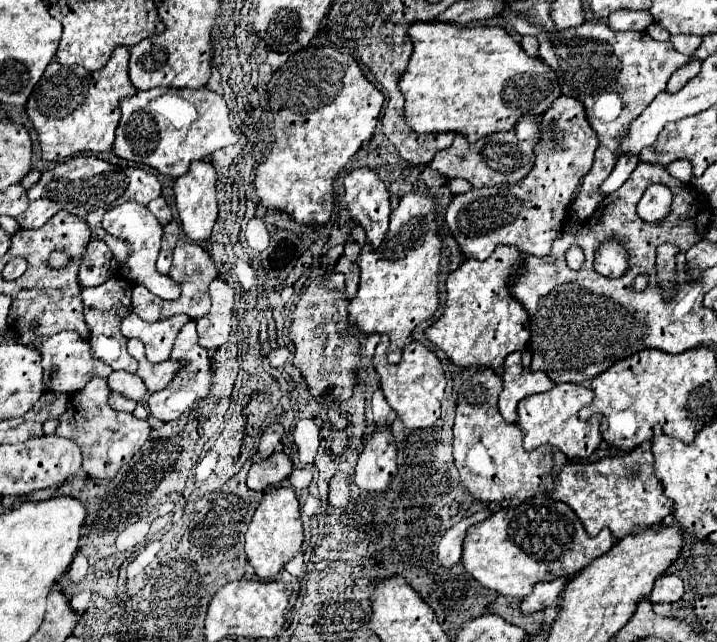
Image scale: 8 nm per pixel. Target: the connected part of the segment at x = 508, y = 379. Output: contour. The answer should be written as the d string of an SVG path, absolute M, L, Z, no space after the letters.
M515 351L505 359L505 373L503 373L503 391L499 395L499 411L507 423L517 421L517 403L535 393L549 391L555 383L539 371L525 369L521 365L521 353Z

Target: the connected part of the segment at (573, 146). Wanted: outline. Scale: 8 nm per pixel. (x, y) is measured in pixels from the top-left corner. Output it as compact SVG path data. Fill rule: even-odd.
M567 95L559 97L555 107L551 107L543 115L543 121L539 123L539 141L535 145L535 163L527 177L523 177L515 185L495 185L495 187L471 189L471 191L459 193L451 199L447 213L445 213L445 221L447 221L453 237L457 239L463 255L483 261L501 243L517 247L525 255L533 255L533 257L549 255L553 241L557 237L561 237L565 231L565 225L569 221L569 207L575 199L581 179L591 169L593 153L595 153L597 145L599 145L597 133L589 125L587 113L585 113L585 107L581 105L581 101L575 97L567 97Z

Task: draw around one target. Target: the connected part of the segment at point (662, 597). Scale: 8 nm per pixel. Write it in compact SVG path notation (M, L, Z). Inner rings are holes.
M661 575L655 581L655 587L649 595L653 603L659 603L659 601L673 603L673 601L679 601L681 597L683 597L683 581L677 575Z

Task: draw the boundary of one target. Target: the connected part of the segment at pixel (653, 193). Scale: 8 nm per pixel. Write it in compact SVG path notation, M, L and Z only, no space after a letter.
M661 183L651 185L641 197L637 205L637 213L643 221L659 221L669 214L672 201L673 195L668 187Z

